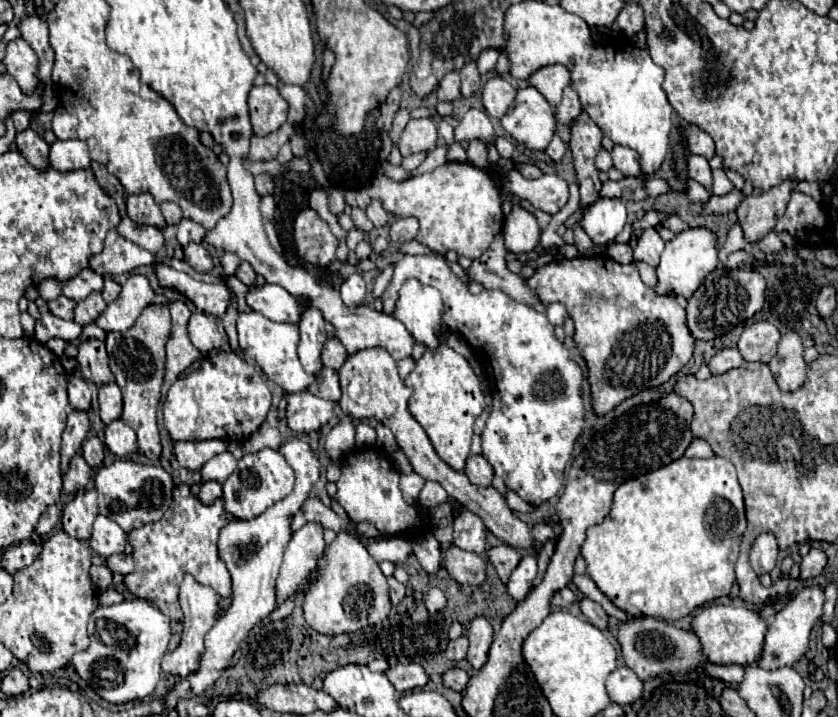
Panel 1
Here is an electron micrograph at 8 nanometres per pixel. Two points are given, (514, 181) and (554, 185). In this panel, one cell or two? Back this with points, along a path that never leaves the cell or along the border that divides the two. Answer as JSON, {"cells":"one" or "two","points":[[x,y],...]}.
{"cells":"one","points":[[534,187]]}

